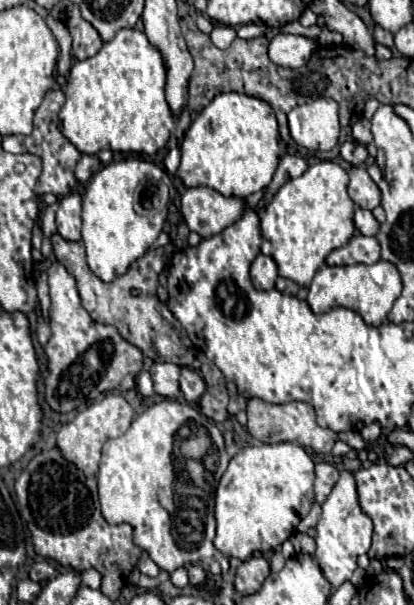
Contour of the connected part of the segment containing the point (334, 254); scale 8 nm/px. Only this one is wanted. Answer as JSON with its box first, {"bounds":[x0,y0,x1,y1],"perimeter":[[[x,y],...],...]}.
{"bounds":[327,235,379,265],"perimeter":[[[353,235],[347,245],[331,251],[327,255],[327,265],[353,265],[353,263],[377,263],[379,261],[379,243],[375,237]]]}

